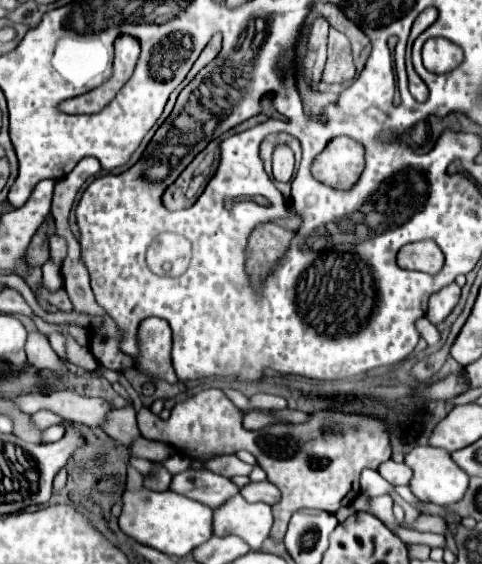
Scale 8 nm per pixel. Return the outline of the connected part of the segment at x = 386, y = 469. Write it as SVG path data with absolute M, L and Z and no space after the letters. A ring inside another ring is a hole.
M386 461L378 467L378 473L390 483L390 485L408 485L412 479L412 469L406 463L396 463L396 461Z

